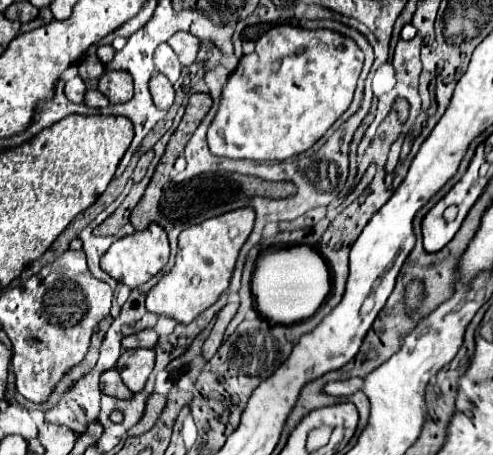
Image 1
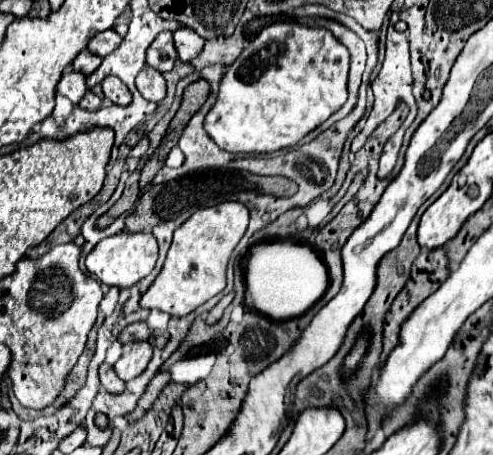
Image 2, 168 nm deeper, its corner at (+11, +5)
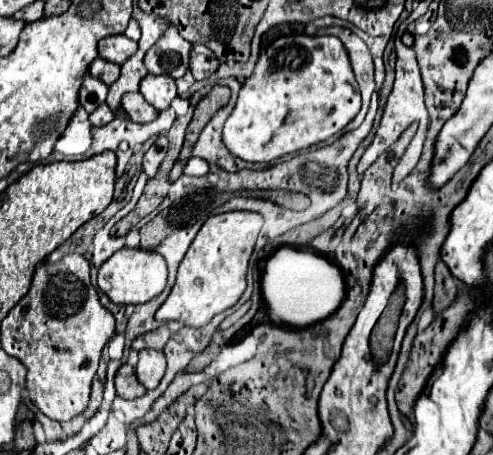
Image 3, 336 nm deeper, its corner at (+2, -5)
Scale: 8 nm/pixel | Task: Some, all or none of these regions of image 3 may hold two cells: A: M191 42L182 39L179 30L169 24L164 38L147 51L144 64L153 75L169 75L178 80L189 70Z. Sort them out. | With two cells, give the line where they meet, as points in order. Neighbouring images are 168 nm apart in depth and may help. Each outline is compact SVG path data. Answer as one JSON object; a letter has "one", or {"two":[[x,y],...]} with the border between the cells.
{"A":"one"}

